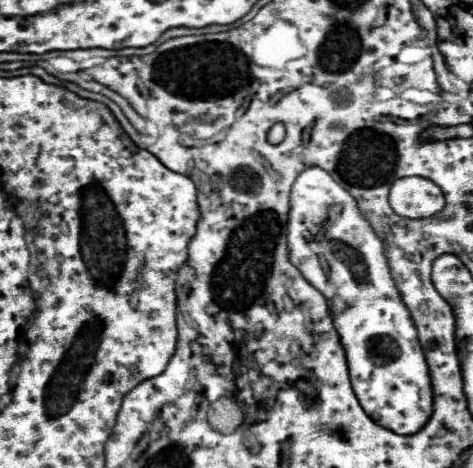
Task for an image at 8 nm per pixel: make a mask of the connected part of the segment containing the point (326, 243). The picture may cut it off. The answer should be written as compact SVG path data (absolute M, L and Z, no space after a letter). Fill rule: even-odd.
M318 166L304 168L292 184L288 248L292 264L314 288L326 296L328 302L332 302L330 308L342 346L346 350L352 388L364 412L396 434L418 432L432 414L432 384L428 376L428 364L414 330L414 322L394 286L380 238L374 234L368 220L358 210L356 200L326 170ZM318 232L322 232L322 240L314 238Z

